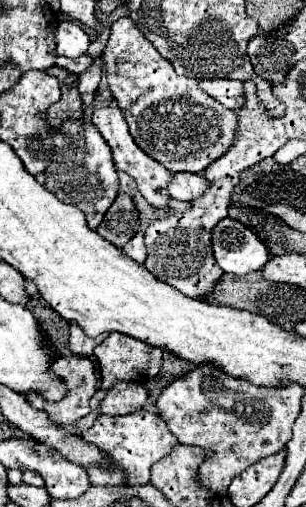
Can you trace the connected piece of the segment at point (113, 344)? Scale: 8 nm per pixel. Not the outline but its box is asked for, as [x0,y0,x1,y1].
[75,334,163,434]

